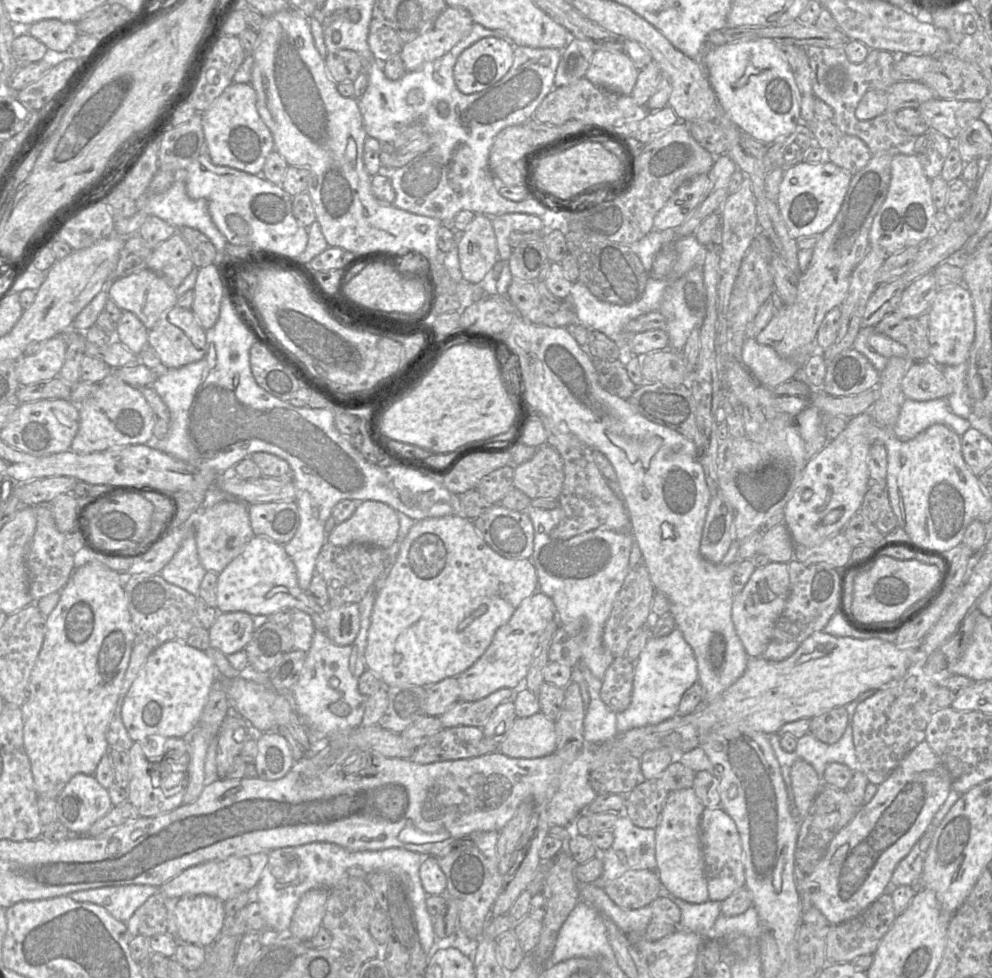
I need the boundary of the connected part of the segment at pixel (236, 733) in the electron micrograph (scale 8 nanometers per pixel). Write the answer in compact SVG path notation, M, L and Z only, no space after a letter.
M232 707L224 718L217 737L217 775L219 779L226 778L234 758L240 755L245 743L251 738L258 739L263 733L237 713Z

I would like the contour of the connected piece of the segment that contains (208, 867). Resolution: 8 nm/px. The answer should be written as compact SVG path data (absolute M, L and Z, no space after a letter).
M268 854L231 856L225 860L209 861L189 867L160 886L159 891L175 899L188 895L208 895L226 902L242 892L254 891L268 863Z

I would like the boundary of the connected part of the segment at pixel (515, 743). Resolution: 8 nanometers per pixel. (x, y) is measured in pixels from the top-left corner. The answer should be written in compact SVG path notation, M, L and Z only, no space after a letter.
M539 711L530 717L517 717L499 751L512 758L539 758L554 753L556 747L555 722Z

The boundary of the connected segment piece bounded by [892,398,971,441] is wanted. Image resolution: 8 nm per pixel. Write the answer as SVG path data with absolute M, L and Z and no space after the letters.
M905 398L892 430L899 440L909 441L933 424L946 425L960 437L971 427L969 419L951 411L947 399L915 401Z

